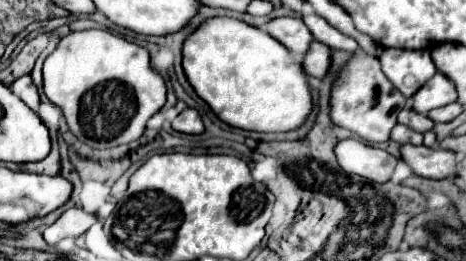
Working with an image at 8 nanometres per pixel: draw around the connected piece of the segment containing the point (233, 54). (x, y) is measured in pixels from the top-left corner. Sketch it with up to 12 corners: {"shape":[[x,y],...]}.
{"shape":[[239,19],[183,45],[195,93],[231,127],[299,129],[303,65]]}

